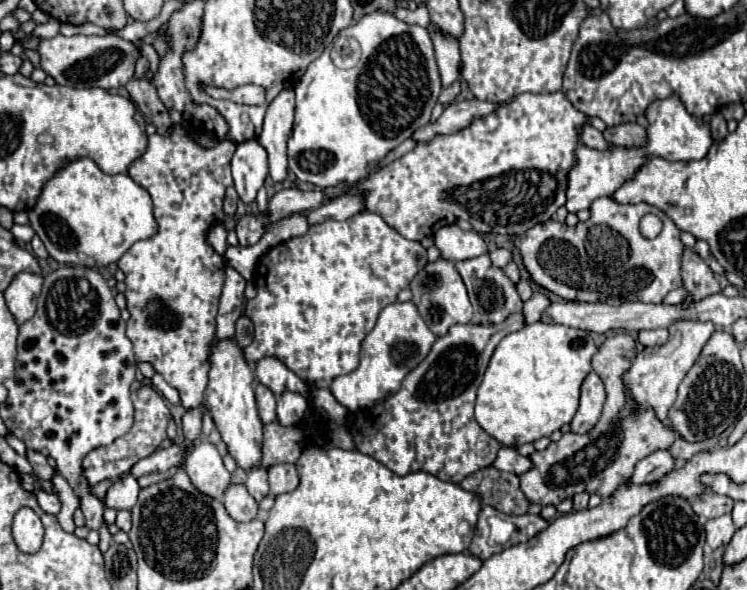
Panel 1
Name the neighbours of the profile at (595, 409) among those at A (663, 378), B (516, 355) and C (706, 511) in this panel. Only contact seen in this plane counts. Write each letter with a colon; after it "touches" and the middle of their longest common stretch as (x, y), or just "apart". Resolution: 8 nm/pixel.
A: apart
B: touches (579, 395)
C: apart

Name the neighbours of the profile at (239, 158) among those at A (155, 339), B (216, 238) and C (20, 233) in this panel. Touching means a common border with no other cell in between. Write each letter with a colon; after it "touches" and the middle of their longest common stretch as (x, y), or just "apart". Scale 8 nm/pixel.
A: touches (230, 165)
B: apart
C: apart

